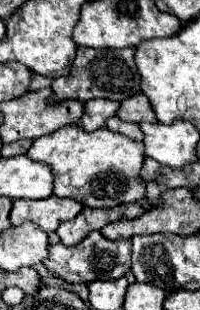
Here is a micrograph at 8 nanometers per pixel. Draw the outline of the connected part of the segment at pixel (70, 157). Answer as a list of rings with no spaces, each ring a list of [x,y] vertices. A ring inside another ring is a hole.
[[[81,126],[59,128],[53,134],[37,138],[27,156],[53,168],[55,196],[73,198],[89,208],[113,208],[145,198],[145,182],[141,182],[139,176],[145,160],[143,142],[125,138],[109,128],[101,128],[97,132],[85,132]]]

